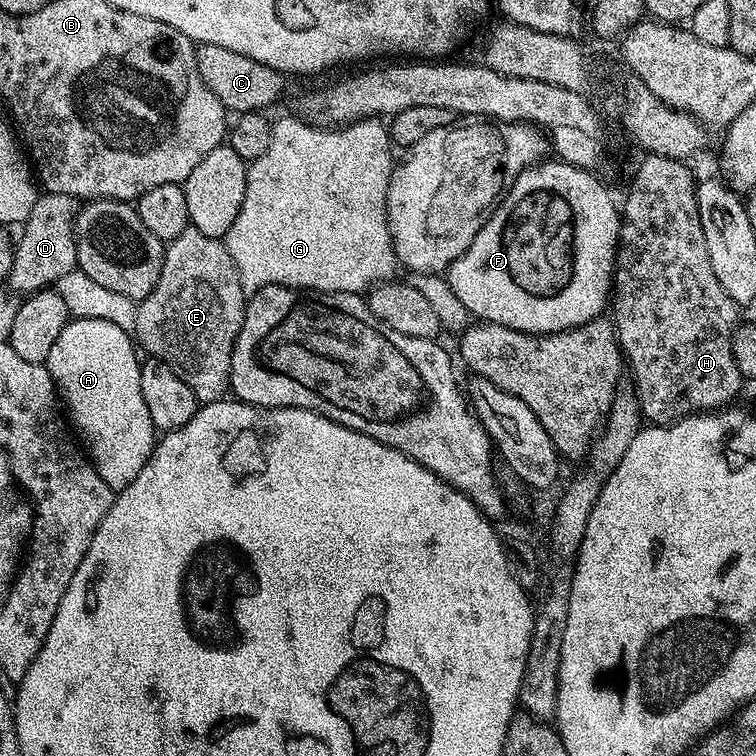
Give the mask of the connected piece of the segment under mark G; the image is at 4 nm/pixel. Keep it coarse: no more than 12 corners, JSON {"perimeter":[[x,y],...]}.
{"perimeter":[[289,114],[226,243],[242,286],[398,269],[385,121]]}

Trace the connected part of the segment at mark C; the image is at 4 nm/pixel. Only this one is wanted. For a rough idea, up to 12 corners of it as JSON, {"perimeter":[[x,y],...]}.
{"perimeter":[[200,44],[202,82],[229,113],[264,112],[285,73]]}

